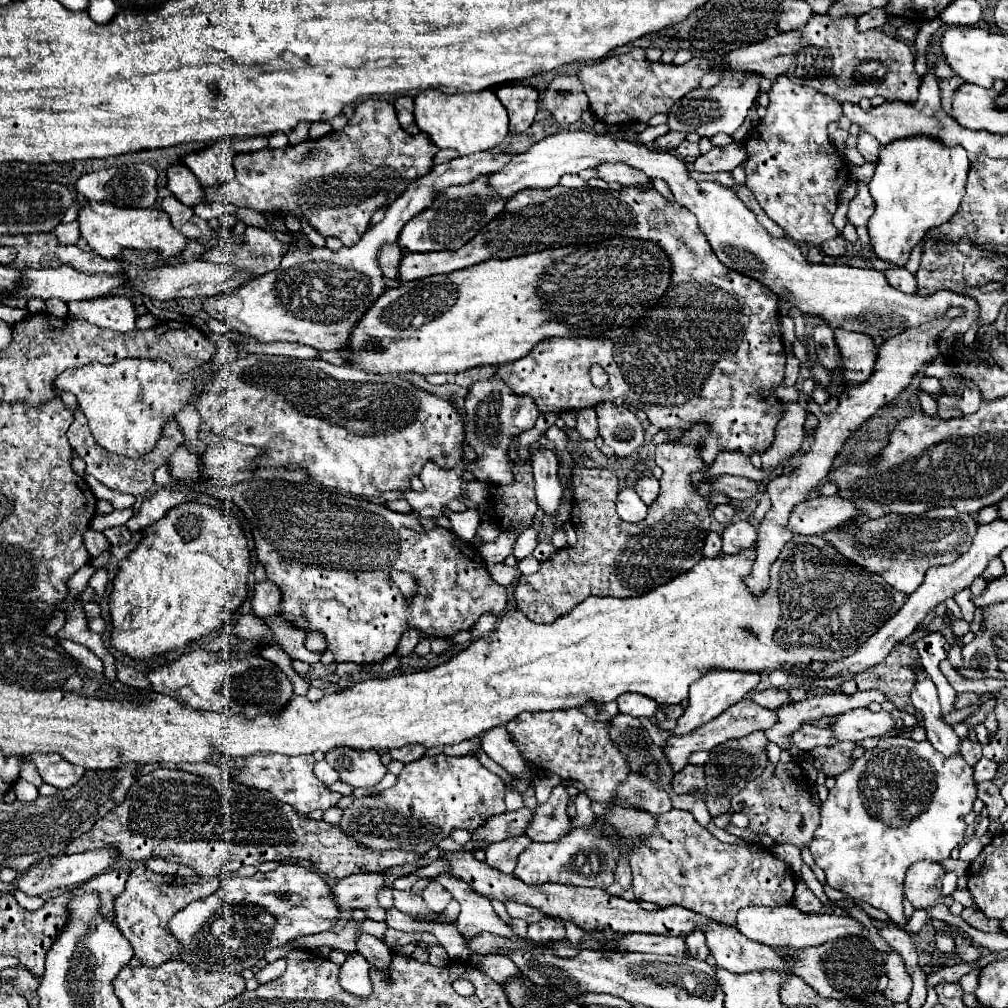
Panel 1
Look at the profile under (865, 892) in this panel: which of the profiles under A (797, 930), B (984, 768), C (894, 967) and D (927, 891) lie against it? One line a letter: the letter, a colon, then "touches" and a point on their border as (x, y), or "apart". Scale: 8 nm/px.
A: apart
B: touches (972, 775)
C: apart
D: touches (910, 866)

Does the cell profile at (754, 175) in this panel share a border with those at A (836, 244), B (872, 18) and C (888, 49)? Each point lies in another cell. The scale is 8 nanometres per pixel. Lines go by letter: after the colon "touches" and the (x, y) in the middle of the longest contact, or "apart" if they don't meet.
A: touches (829, 239)
B: apart
C: touches (807, 86)

